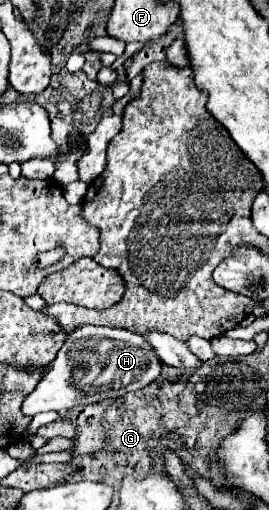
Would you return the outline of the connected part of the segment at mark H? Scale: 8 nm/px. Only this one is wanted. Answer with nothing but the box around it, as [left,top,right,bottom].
[22,325,160,413]

